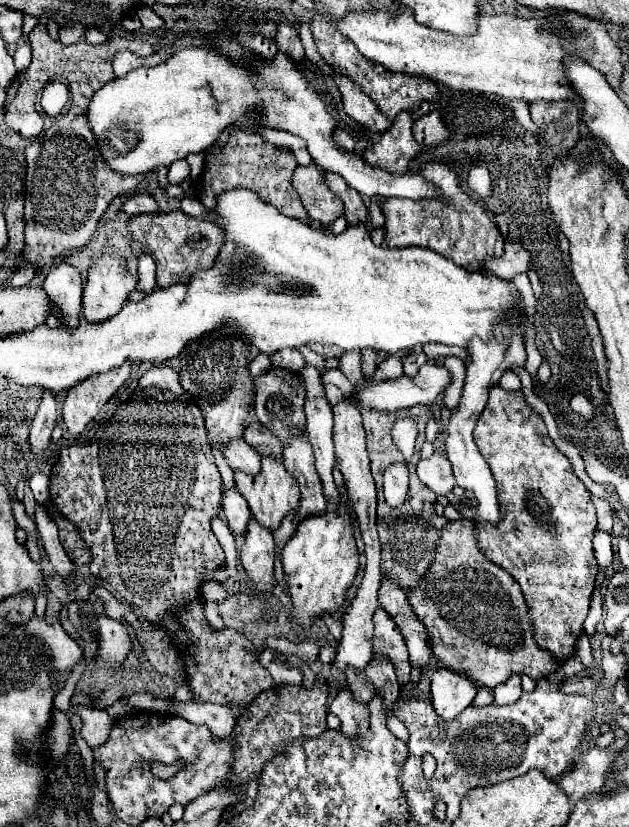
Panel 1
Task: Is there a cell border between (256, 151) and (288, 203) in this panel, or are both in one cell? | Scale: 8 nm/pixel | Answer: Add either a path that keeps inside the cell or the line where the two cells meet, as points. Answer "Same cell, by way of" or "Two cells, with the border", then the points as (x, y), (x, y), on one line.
Same cell, by way of (257, 162), (279, 201)

